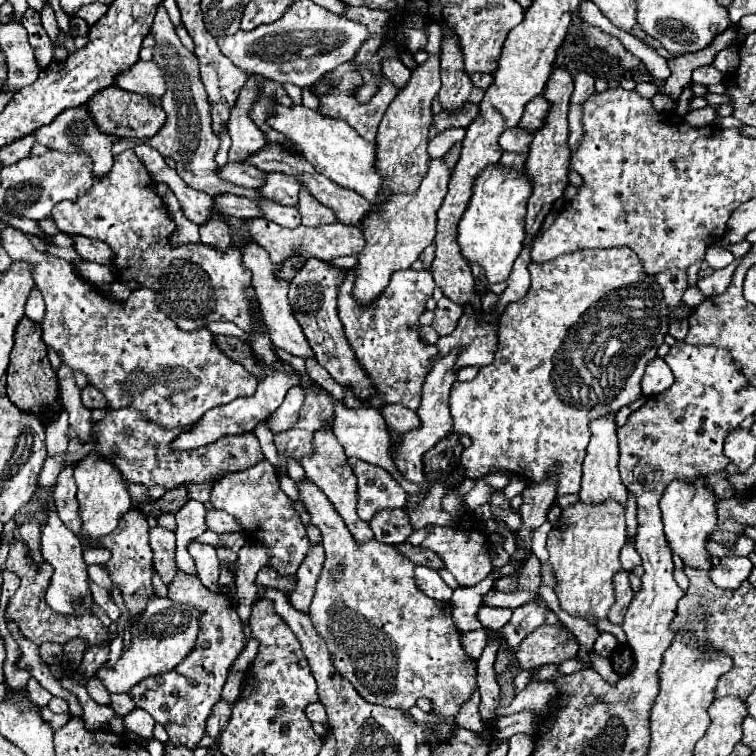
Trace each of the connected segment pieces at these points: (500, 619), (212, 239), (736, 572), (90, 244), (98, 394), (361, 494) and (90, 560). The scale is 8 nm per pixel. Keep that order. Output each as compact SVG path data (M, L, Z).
M482 606L478 610L477 617L483 628L499 631L510 620L512 612L508 608Z
M212 219L210 225L206 225L206 227L202 225L202 229L200 229L200 239L202 239L204 245L214 247L214 249L218 249L218 251L222 251L222 253L228 251L228 247L232 245L230 231L228 231L226 223L220 221L220 219Z
M722 557L720 565L710 569L710 577L720 589L734 589L748 579L752 567L754 565L748 557Z
M74 237L74 247L76 251L92 263L100 263L100 265L112 265L110 259L114 259L114 253L110 251L110 247L106 247L106 243L98 243L94 239L86 239L86 237Z
M86 385L82 389L82 403L88 407L88 409L106 409L108 403L106 403L106 397L102 395L102 391L98 391L94 385Z
M348 457L348 467L358 479L358 517L372 519L376 511L398 509L406 505L406 491L392 479L388 471L366 463L358 457Z
M86 548L83 552L83 558L88 565L104 564L110 557L110 551L104 548Z

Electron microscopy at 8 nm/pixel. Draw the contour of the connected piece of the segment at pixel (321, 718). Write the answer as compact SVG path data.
M312 703L306 707L306 715L310 721L316 721L316 723L326 723L326 711L322 707L322 703Z

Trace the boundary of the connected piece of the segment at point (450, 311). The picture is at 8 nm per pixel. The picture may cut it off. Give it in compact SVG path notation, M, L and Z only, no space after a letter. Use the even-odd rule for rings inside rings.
M442 297L442 299L438 301L436 311L434 311L436 317L434 317L432 327L434 327L440 335L450 335L450 333L454 331L456 323L458 323L458 319L462 317L462 313L464 313L464 307L462 307L462 305L450 301L448 297Z

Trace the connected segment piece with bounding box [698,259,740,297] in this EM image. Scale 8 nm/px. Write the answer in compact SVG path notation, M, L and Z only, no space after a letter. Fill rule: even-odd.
M734 259L734 263L728 265L726 269L722 269L722 271L714 271L710 277L700 279L700 283L698 283L700 291L702 291L706 297L712 297L712 295L718 295L718 293L726 291L726 285L730 283L730 277L732 277L734 267L736 267L738 263L740 263L740 259Z

